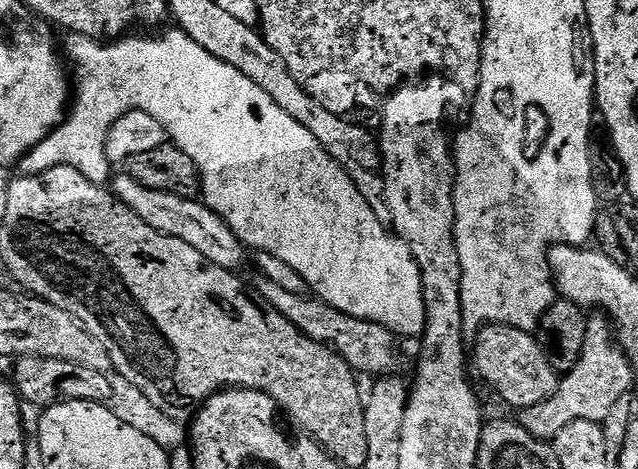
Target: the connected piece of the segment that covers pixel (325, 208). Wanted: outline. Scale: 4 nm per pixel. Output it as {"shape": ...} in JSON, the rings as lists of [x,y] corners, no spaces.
{"shape":[[[179,28],[171,29],[166,31],[165,34],[158,35],[157,38],[121,36],[115,40],[105,42],[95,38],[87,38],[81,34],[69,33],[67,35],[68,54],[66,50],[66,58],[70,63],[71,73],[74,75],[74,97],[71,99],[70,109],[67,111],[64,121],[60,125],[55,126],[22,159],[23,173],[41,174],[43,170],[49,170],[55,166],[69,166],[78,172],[82,172],[82,176],[86,176],[86,180],[99,183],[101,181],[100,165],[105,165],[106,162],[104,156],[106,136],[110,132],[112,125],[126,112],[148,110],[150,116],[154,116],[165,126],[167,137],[178,148],[182,148],[182,152],[186,152],[186,156],[190,156],[190,160],[194,160],[194,164],[200,173],[203,203],[224,219],[224,222],[236,233],[240,241],[249,247],[252,245],[253,251],[262,254],[273,254],[278,256],[278,260],[290,264],[290,268],[294,268],[294,272],[298,272],[298,276],[302,276],[302,280],[306,280],[309,291],[326,305],[333,306],[338,312],[349,314],[355,318],[365,318],[371,322],[377,322],[379,326],[386,327],[396,336],[405,334],[406,337],[412,338],[415,334],[416,337],[423,335],[424,319],[426,317],[424,285],[420,279],[420,269],[410,252],[410,248],[385,223],[380,222],[378,216],[374,216],[374,208],[370,208],[366,196],[362,196],[362,192],[358,192],[354,180],[350,180],[350,176],[329,156],[326,148],[322,148],[322,144],[318,144],[318,140],[314,136],[314,132],[310,132],[310,128],[306,128],[298,120],[294,120],[294,116],[290,116],[290,112],[280,108],[270,96],[270,92],[258,88],[258,84],[254,84],[254,80],[250,80],[250,76],[238,72],[238,68],[234,68],[230,64],[212,56],[206,48],[202,48],[202,44],[190,40],[190,36],[184,33],[183,30]]]}

